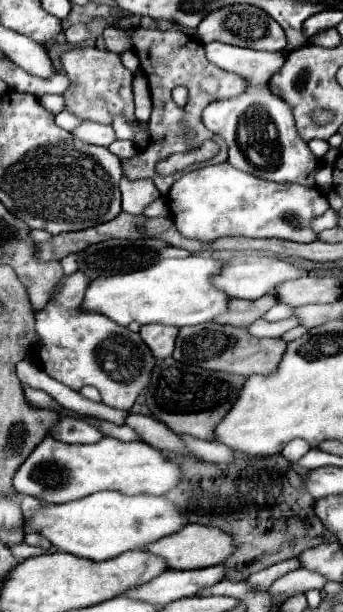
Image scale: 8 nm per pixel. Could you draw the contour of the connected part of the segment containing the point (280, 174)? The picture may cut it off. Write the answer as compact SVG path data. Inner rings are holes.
M224 42L204 44L206 58L230 72L248 80L248 90L230 100L218 100L206 106L204 126L222 136L228 144L228 162L248 174L272 182L296 182L302 186L316 186L314 174L320 170L320 160L308 150L306 142L298 136L294 116L288 104L268 90L268 78L284 64L284 54L238 48Z

